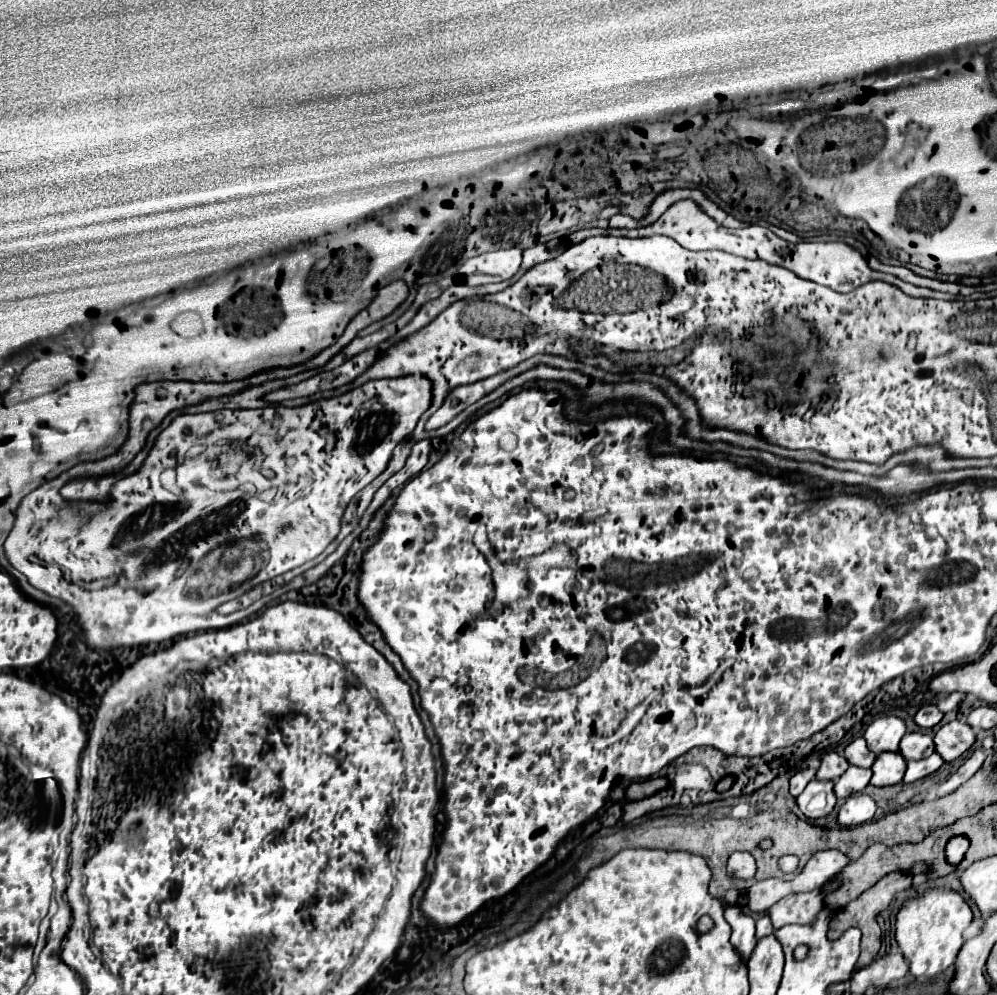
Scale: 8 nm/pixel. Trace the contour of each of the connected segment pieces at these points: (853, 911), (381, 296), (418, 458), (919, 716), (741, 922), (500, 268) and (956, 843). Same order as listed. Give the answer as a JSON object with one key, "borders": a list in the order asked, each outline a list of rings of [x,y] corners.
{"borders":[[[[911,874],[897,876],[897,879],[881,879],[876,885],[868,889],[868,891],[864,891],[862,897],[858,897],[856,901],[848,903],[842,911],[838,911],[838,913],[832,915],[830,929],[828,929],[827,934],[830,940],[838,939],[846,929],[850,929],[851,927],[858,927],[858,929],[862,931],[862,953],[860,953],[860,959],[858,959],[854,971],[858,971],[858,969],[866,967],[868,963],[872,963],[872,959],[876,959],[876,955],[878,955],[878,951],[880,951],[880,929],[878,929],[878,923],[876,923],[876,915],[878,915],[880,911],[884,911],[884,909],[892,903],[892,899],[894,899],[896,893],[906,891],[906,889],[910,889],[910,887],[912,887]]],[[[396,281],[390,283],[386,287],[382,287],[378,291],[378,295],[372,299],[372,303],[362,309],[352,321],[350,325],[370,325],[378,319],[384,319],[386,315],[390,315],[404,299],[408,297],[408,287],[404,281]]],[[[424,439],[424,441],[418,441],[418,443],[414,443],[414,447],[412,447],[412,453],[410,453],[410,457],[408,457],[408,461],[406,461],[406,465],[394,475],[394,477],[390,477],[378,491],[376,491],[376,497],[374,497],[374,501],[372,501],[372,505],[368,507],[368,511],[366,511],[366,515],[362,517],[362,521],[360,521],[360,527],[348,537],[348,539],[344,539],[342,543],[340,543],[340,547],[336,549],[336,553],[334,553],[334,557],[336,557],[336,561],[340,559],[340,557],[344,557],[346,555],[346,551],[350,549],[350,545],[352,545],[352,541],[356,539],[356,537],[360,537],[360,533],[368,527],[368,523],[370,523],[370,519],[372,519],[372,515],[374,515],[374,511],[378,511],[388,499],[390,499],[390,495],[396,491],[396,489],[400,489],[400,487],[404,487],[412,477],[416,477],[424,467],[426,467],[426,463],[428,463],[428,455],[430,455],[430,441],[428,439]]],[[[928,703],[928,705],[924,705],[924,707],[916,713],[914,719],[916,719],[916,725],[918,725],[918,727],[922,727],[922,729],[932,729],[934,725],[940,723],[942,711],[940,711],[936,705]]],[[[730,905],[724,911],[726,921],[732,927],[732,937],[730,943],[734,949],[740,953],[742,961],[746,963],[756,947],[756,937],[754,937],[754,919],[742,911],[740,905]]],[[[518,247],[500,249],[468,259],[458,269],[458,273],[498,273],[498,279],[510,279],[518,271],[520,261],[522,261],[522,249]]],[[[956,835],[946,843],[946,861],[950,865],[958,865],[970,847],[970,839],[966,835]]]]}

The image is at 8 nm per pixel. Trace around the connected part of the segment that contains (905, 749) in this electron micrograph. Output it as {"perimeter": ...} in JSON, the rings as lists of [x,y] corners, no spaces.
{"perimeter":[[[906,733],[900,741],[900,753],[904,759],[924,759],[934,753],[934,741],[928,733]]]}

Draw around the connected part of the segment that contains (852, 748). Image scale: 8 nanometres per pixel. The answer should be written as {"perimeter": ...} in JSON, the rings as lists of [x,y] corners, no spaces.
{"perimeter":[[[862,737],[854,739],[854,741],[846,747],[844,755],[846,755],[848,763],[850,763],[850,765],[856,765],[856,767],[872,767],[872,763],[874,763],[874,759],[876,759],[876,755],[866,747],[866,741],[864,741]]]}

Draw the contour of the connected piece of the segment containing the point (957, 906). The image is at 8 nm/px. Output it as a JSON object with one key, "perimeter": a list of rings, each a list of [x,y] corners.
{"perimeter":[[[932,889],[918,899],[906,901],[896,917],[896,941],[904,959],[910,963],[910,973],[914,977],[934,977],[946,971],[962,947],[962,933],[970,923],[970,905],[956,891]]]}

